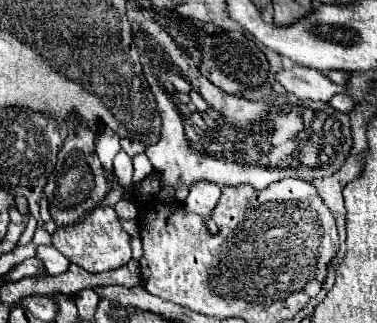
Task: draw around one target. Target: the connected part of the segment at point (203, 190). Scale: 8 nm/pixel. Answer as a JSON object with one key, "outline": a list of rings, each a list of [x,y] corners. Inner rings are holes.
{"outline":[[[198,182],[190,188],[188,198],[184,200],[184,210],[190,214],[198,214],[206,220],[206,228],[214,232],[214,220],[212,220],[212,210],[220,198],[222,190],[220,186],[214,186],[210,182]]]}

